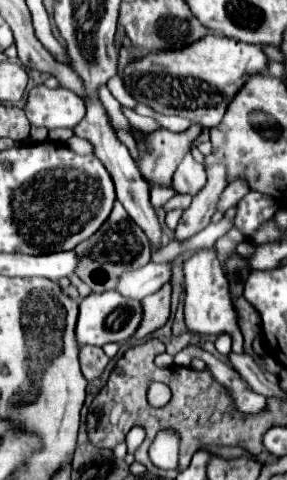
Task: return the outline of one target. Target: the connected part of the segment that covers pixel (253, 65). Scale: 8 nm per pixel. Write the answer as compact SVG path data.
M207 34L203 40L175 52L153 52L139 62L131 62L123 82L131 96L161 114L183 116L195 124L213 128L225 116L229 104L241 86L257 74L267 74L269 58L263 48L245 44L219 34Z

